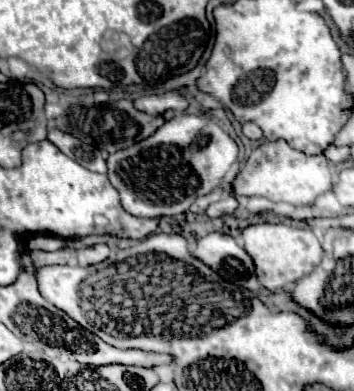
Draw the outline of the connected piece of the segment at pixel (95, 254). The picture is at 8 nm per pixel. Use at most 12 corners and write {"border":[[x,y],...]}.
{"border":[[106,244],[88,246],[78,252],[78,264],[90,266],[106,260]]}

